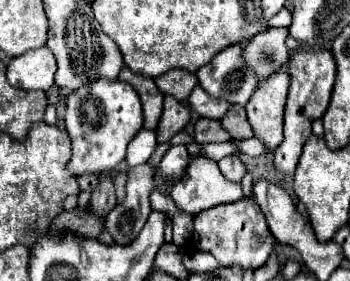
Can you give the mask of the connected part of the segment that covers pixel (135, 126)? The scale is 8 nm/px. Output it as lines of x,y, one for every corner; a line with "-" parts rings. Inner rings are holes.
96,79
78,91
68,95
68,109
66,109
66,131
72,137
72,159
68,163
68,169
74,175
92,171
110,171
126,157
126,147
132,141
132,137
142,129
142,105
138,93
132,89
132,85
122,81
108,81
108,79

